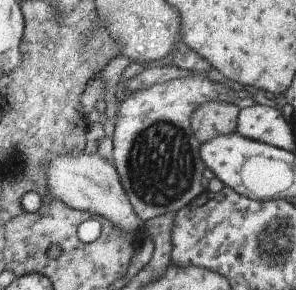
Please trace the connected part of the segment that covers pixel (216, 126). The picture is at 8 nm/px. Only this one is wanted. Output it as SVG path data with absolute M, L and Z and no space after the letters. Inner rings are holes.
M211 99L198 105L190 114L194 137L202 144L216 135L232 134L236 131L238 111L238 105L223 100Z

